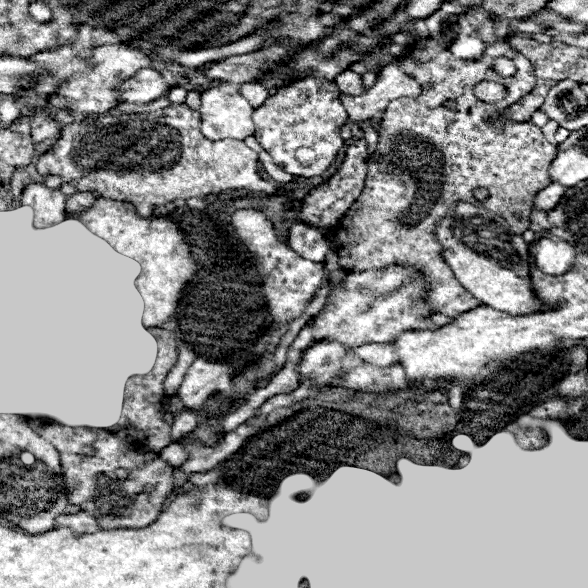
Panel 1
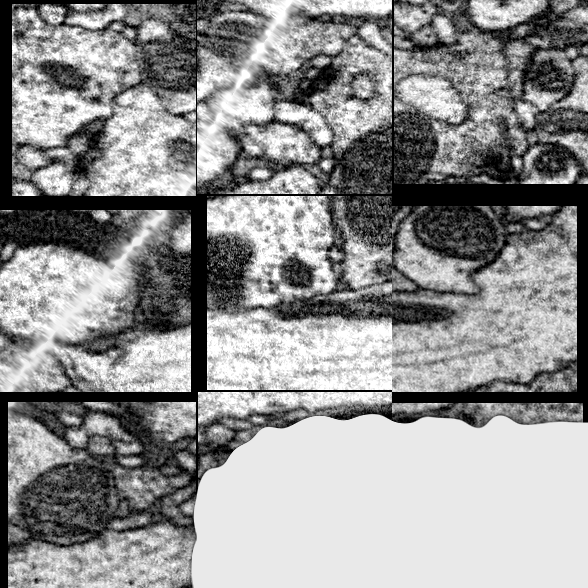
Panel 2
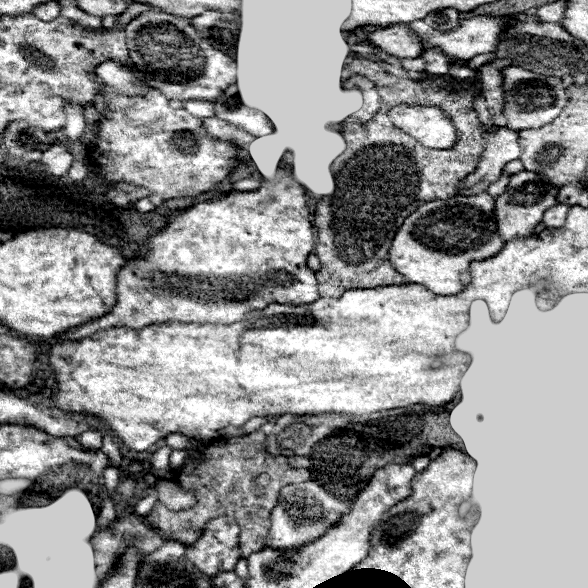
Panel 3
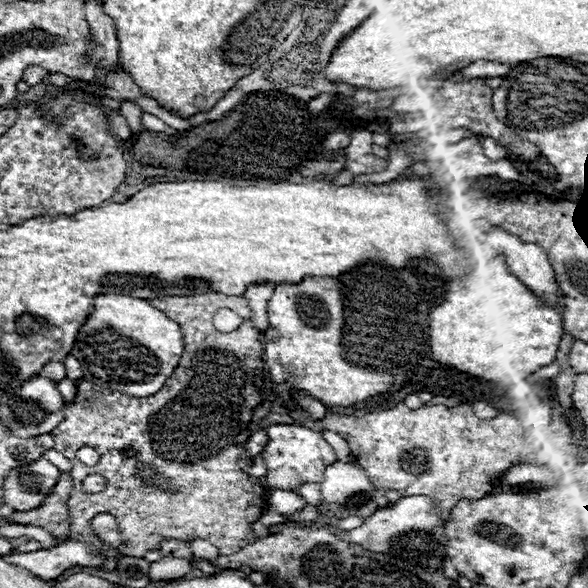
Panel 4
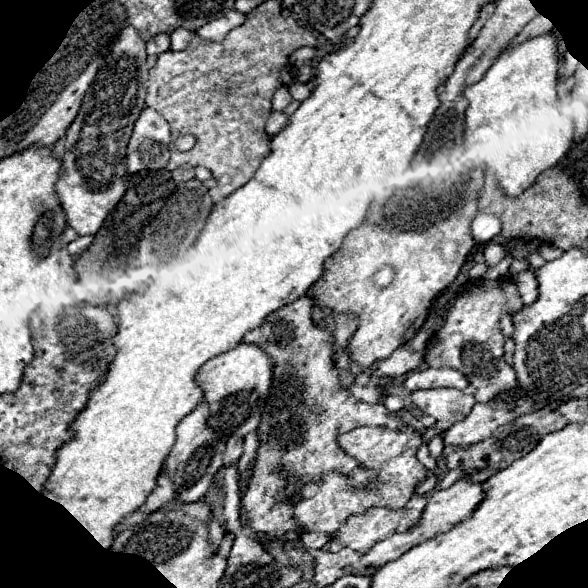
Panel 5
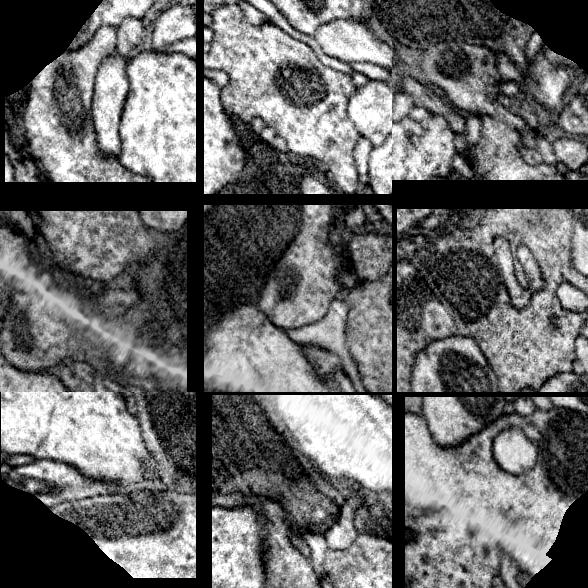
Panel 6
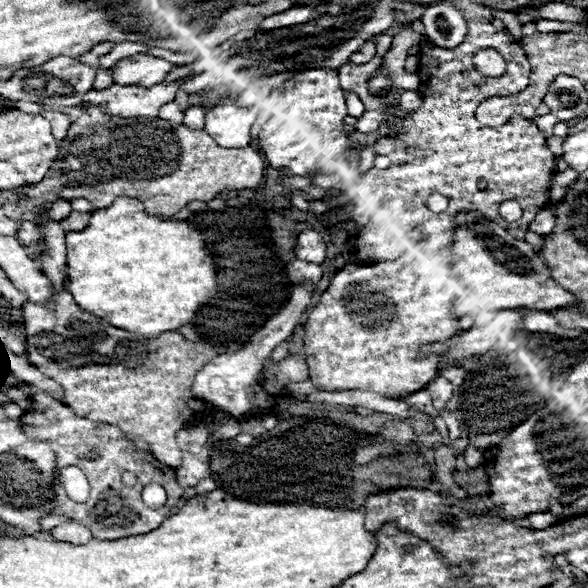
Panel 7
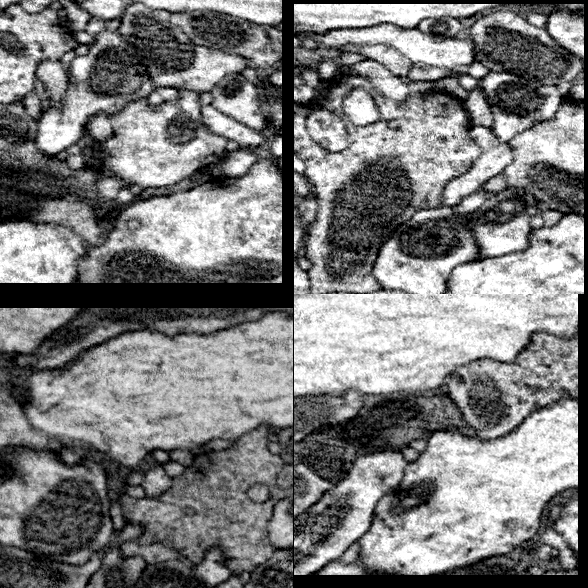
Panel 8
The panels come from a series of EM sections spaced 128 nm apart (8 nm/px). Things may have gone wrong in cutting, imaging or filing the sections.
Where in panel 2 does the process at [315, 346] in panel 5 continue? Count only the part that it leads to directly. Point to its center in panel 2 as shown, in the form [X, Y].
[385, 167]

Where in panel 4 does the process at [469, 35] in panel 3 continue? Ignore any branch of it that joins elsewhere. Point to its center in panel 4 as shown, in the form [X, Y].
[46, 564]

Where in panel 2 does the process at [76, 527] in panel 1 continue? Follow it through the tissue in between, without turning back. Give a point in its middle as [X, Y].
[133, 522]

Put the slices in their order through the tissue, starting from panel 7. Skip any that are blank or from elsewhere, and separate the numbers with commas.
7, 1, 6, 4, 2, 3, 8, 5

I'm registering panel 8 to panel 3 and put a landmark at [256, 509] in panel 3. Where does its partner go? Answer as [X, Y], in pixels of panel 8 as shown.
[254, 522]

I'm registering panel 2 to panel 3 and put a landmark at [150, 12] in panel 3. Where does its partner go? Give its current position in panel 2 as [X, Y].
[157, 22]

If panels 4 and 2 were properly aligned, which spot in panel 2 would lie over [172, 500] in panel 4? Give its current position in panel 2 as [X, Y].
[416, 71]

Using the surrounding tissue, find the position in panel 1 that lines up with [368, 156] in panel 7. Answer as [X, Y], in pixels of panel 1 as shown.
[374, 160]

